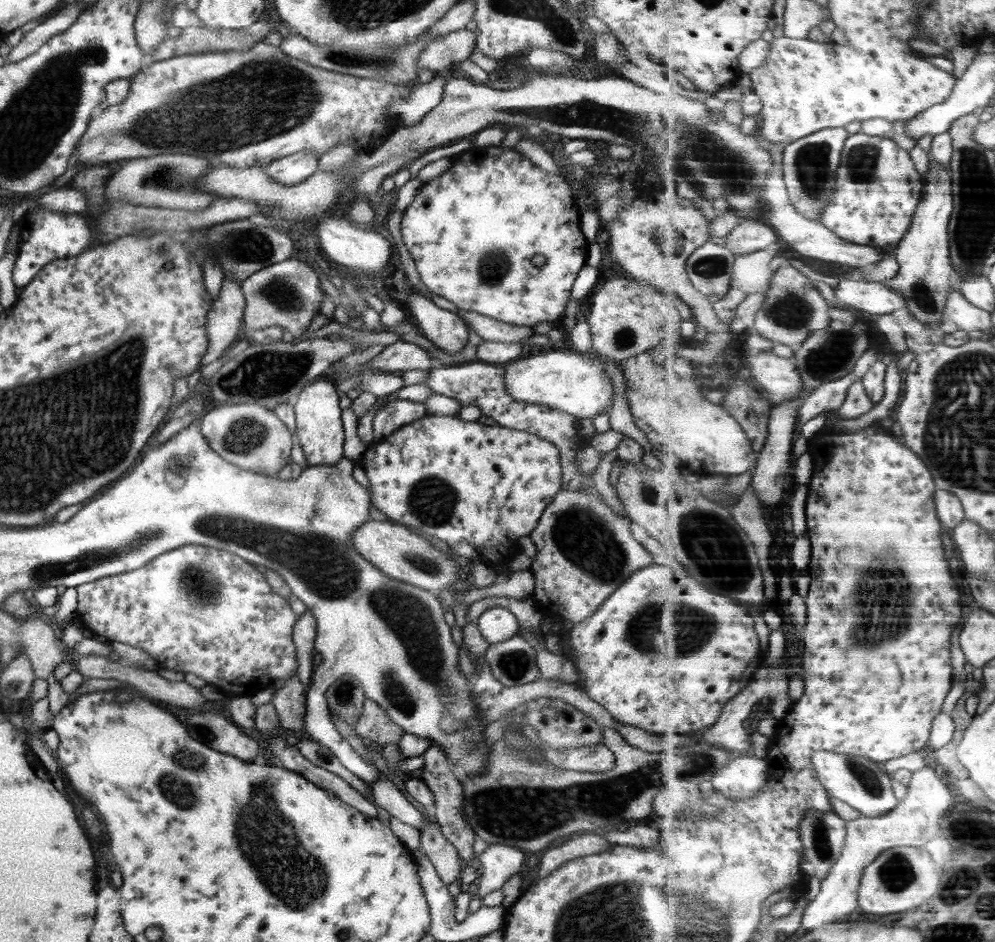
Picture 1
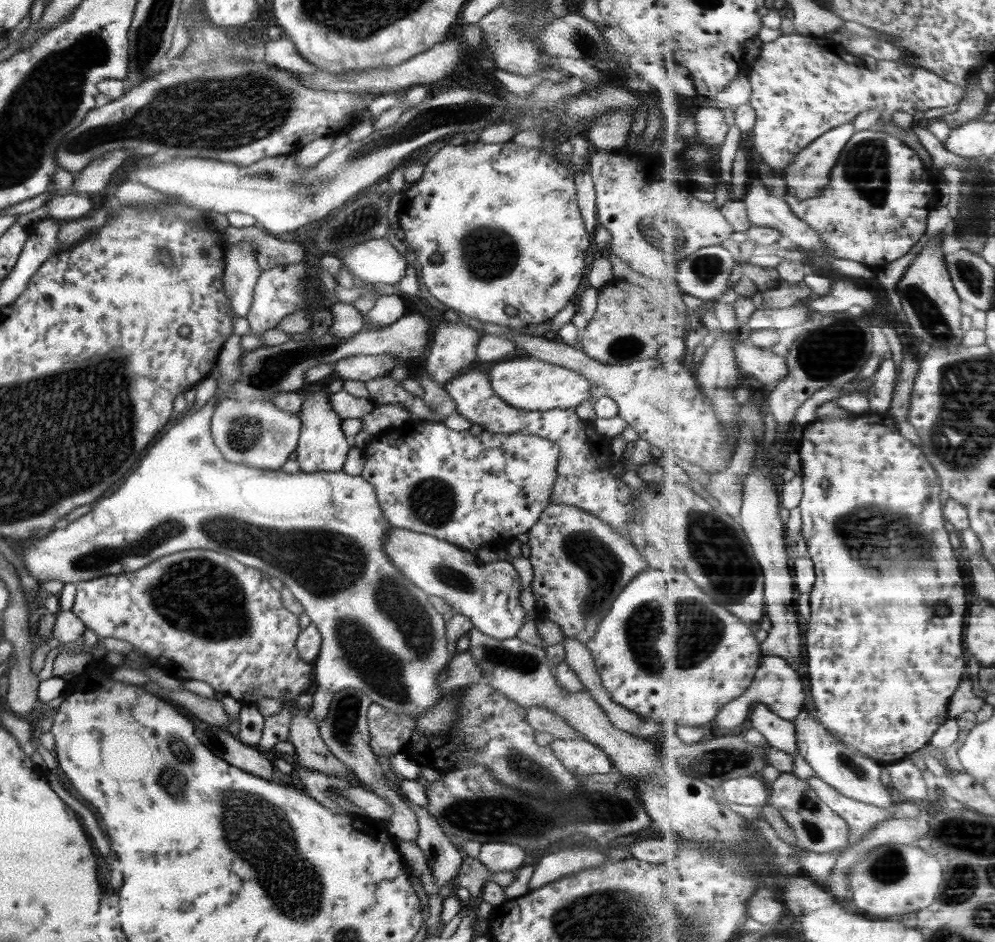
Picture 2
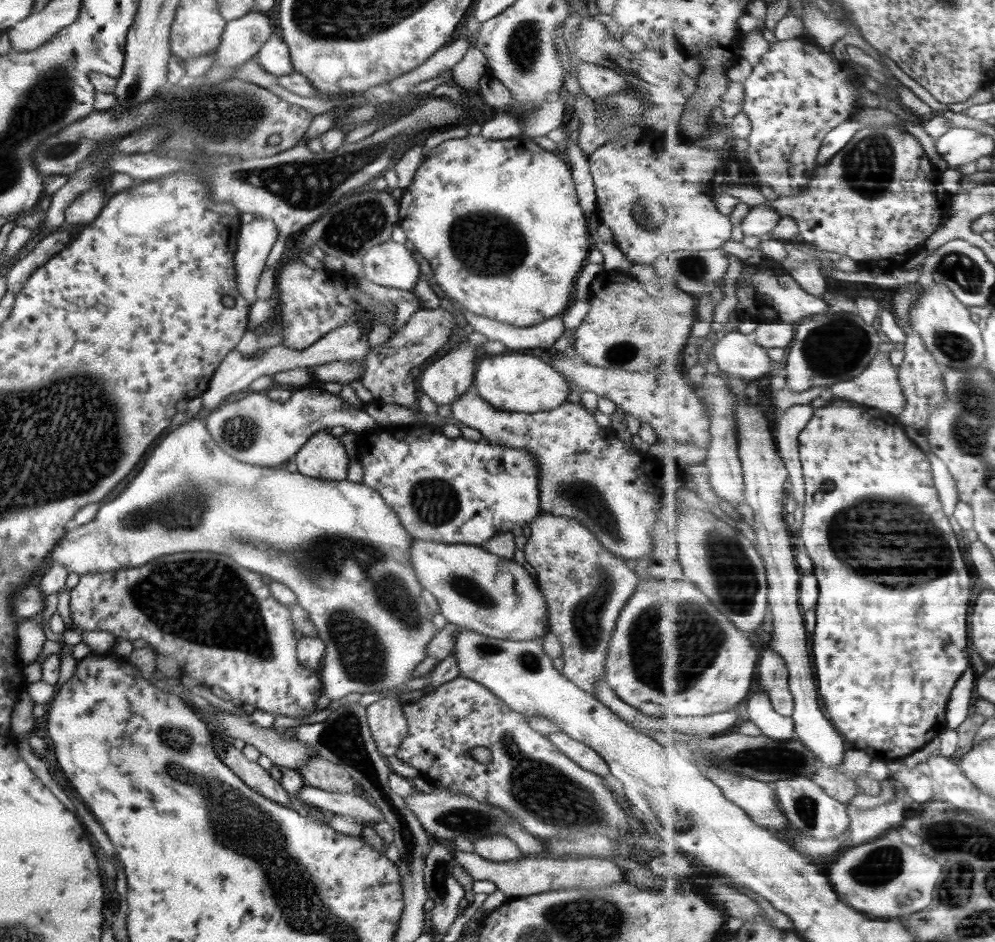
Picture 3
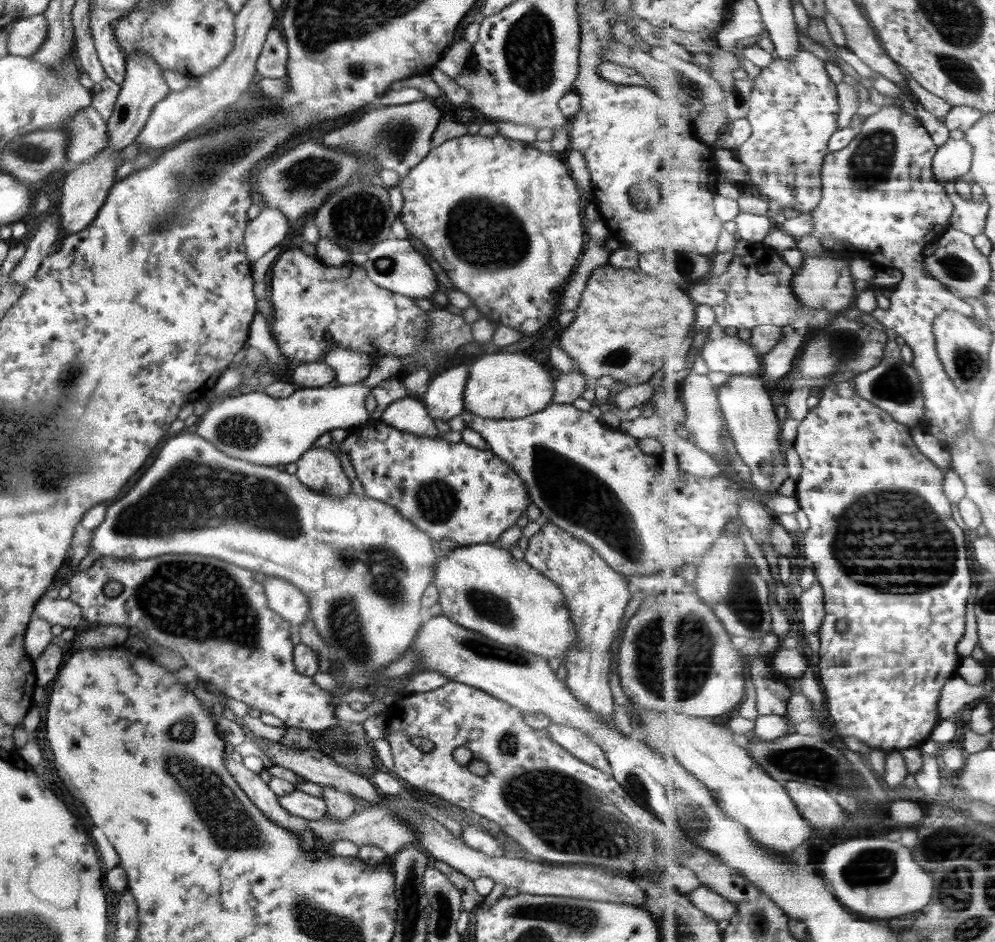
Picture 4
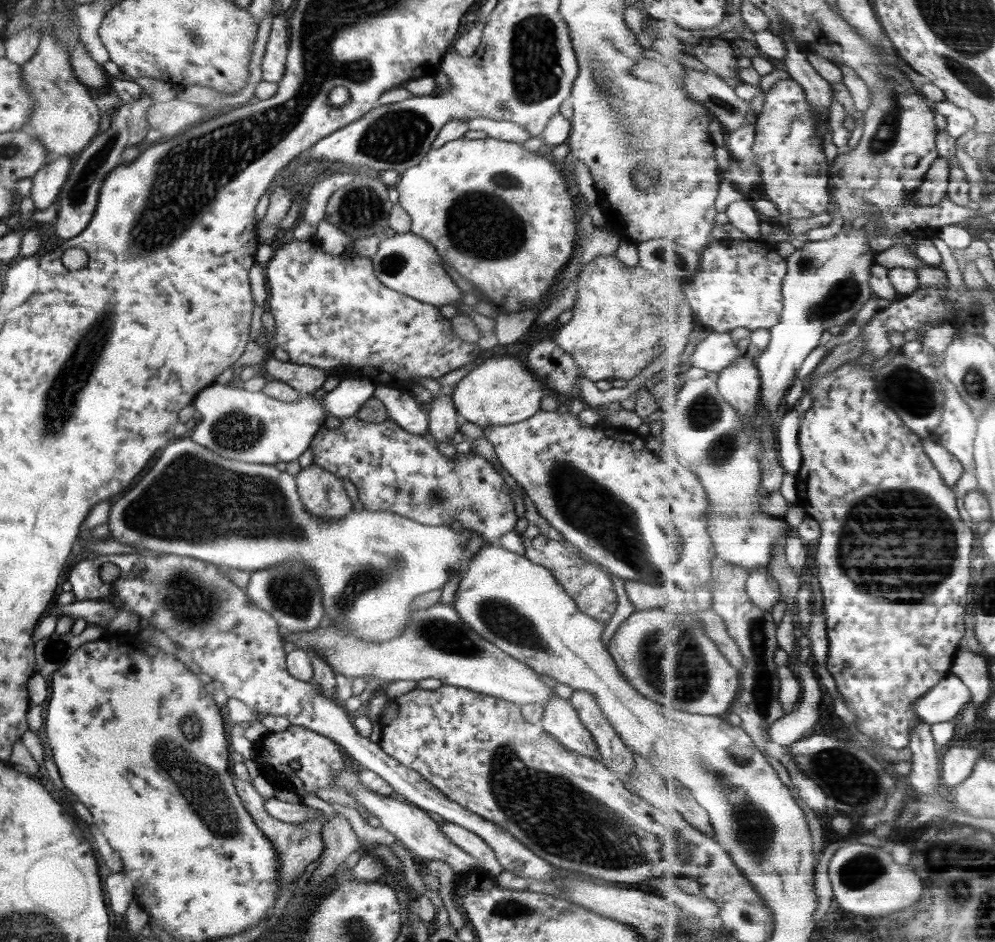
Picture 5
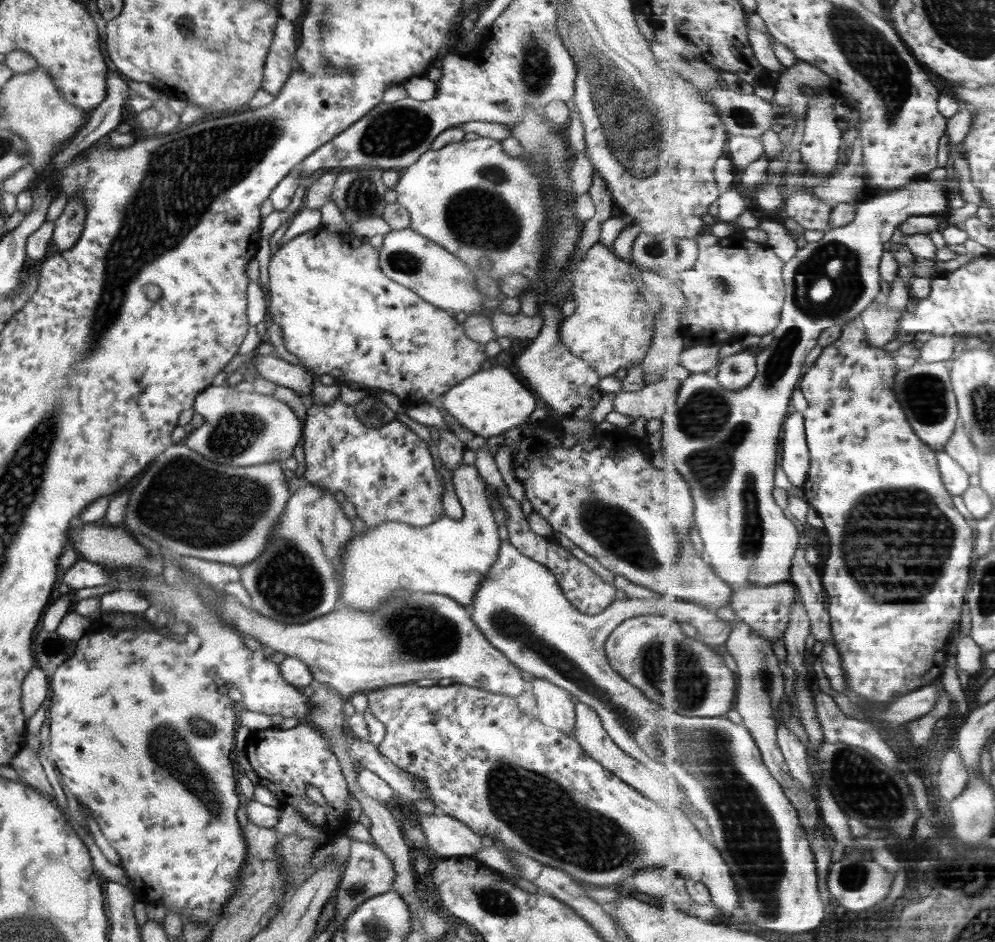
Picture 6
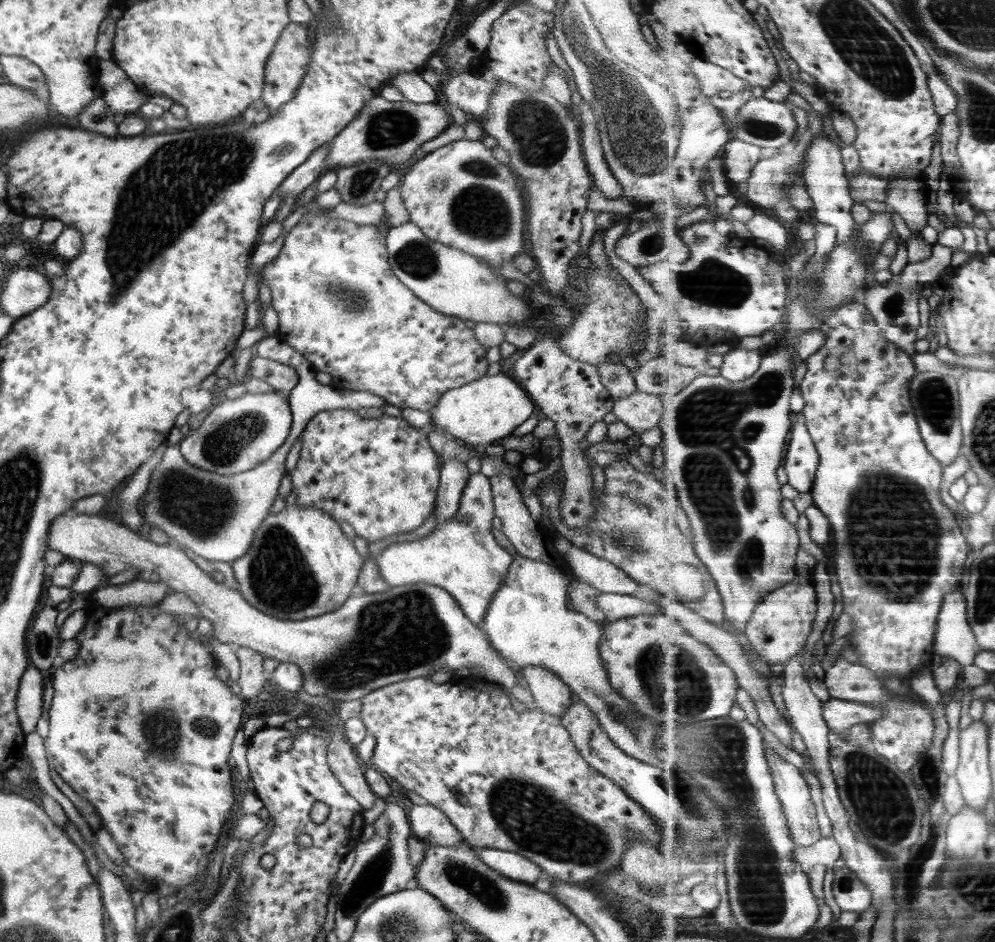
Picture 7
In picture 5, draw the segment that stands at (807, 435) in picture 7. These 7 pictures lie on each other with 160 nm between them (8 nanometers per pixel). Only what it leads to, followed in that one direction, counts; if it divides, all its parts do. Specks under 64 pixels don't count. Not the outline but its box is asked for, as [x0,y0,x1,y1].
[779,407,805,476]

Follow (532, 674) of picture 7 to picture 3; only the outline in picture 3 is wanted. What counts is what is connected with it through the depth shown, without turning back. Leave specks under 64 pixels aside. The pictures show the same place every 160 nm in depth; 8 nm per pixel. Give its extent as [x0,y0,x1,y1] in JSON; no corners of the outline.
[546,731,610,778]

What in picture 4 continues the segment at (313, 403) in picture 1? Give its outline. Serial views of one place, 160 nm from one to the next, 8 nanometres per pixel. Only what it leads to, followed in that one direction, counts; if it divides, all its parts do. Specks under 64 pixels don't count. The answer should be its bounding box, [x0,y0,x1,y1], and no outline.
[295,446,351,496]

